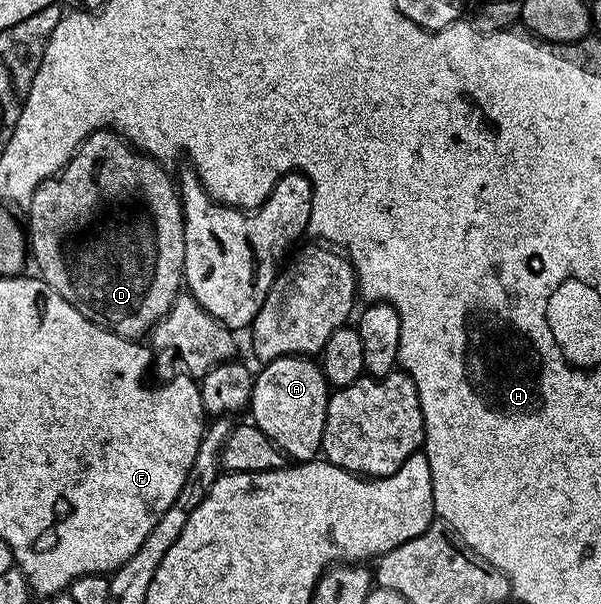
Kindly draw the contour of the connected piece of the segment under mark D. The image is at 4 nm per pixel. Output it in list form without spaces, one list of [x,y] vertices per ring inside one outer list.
[[[112,129],[97,130],[89,134],[87,140],[81,142],[81,146],[71,156],[64,170],[58,174],[52,174],[47,180],[43,180],[35,188],[31,200],[27,203],[29,210],[29,226],[27,222],[27,246],[31,251],[31,258],[37,261],[36,273],[44,278],[52,290],[59,292],[67,304],[71,304],[87,320],[91,320],[96,326],[102,326],[113,334],[124,338],[141,340],[152,331],[159,319],[173,307],[173,301],[183,290],[185,277],[185,213],[181,210],[181,195],[178,187],[169,179],[169,174],[164,165],[157,159],[141,153],[134,146],[129,145],[120,134]]]

